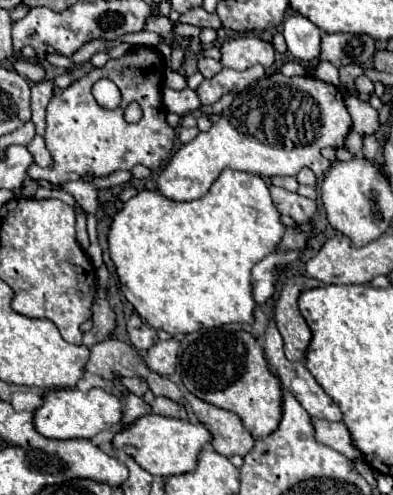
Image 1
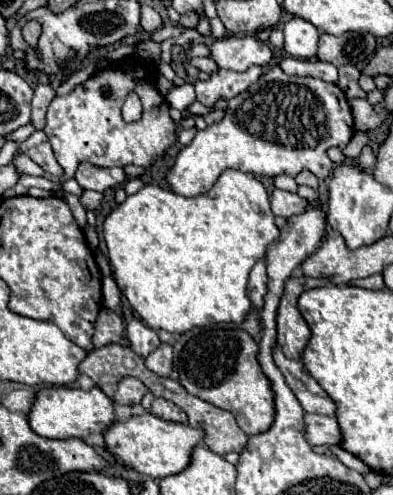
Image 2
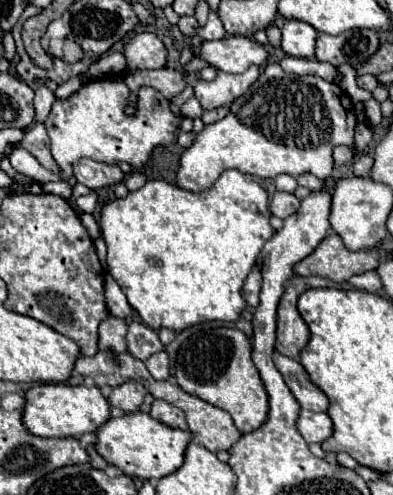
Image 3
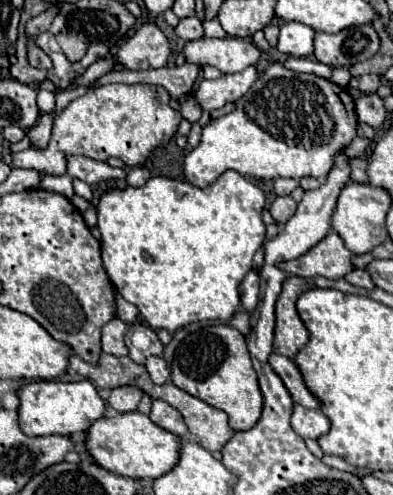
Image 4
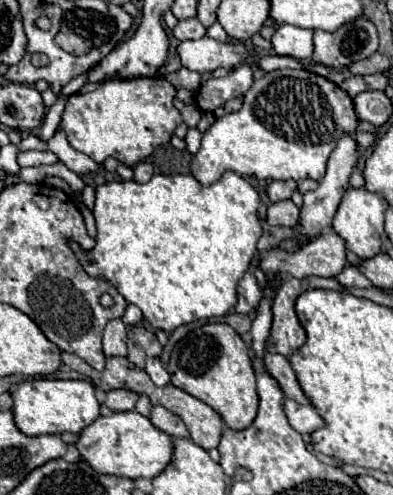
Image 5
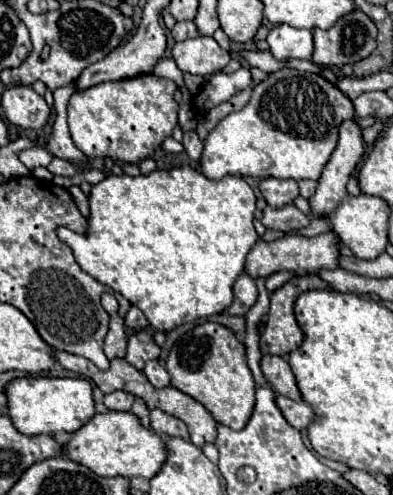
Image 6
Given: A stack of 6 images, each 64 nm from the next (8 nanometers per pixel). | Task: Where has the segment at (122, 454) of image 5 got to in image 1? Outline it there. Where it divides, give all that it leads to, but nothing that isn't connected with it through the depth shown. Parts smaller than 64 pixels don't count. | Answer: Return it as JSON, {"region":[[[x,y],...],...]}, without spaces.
{"region":[[[158,414],[140,416],[140,420],[122,426],[112,438],[116,450],[122,450],[130,458],[134,458],[136,464],[140,464],[140,468],[160,478],[194,470],[198,452],[208,442],[210,442],[210,432],[202,424],[192,424],[188,420],[174,420]]]}

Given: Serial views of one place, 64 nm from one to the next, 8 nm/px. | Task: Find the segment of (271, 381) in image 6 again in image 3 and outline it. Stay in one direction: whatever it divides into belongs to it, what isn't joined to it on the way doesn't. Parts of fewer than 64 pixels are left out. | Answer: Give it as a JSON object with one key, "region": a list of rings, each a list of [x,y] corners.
{"region":[[[274,354],[274,366],[278,368],[278,372],[282,374],[286,386],[292,390],[294,398],[298,400],[298,404],[306,410],[312,412],[326,412],[328,408],[328,398],[324,396],[324,392],[314,386],[306,374],[306,370],[302,368],[302,364],[298,360],[292,360],[284,354]]]}

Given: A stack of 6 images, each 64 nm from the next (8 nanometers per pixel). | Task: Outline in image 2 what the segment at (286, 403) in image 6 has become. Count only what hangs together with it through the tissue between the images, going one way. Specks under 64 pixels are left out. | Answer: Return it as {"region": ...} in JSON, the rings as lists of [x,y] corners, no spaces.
{"region":[[[306,412],[304,424],[306,424],[306,440],[312,446],[316,446],[316,444],[338,446],[340,444],[340,428],[338,428],[336,418],[316,416],[316,414]]]}

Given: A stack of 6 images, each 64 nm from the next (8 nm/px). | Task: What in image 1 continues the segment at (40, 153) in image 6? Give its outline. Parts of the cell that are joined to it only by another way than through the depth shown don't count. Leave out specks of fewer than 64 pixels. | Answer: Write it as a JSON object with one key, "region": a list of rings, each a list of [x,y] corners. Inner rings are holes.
{"region":[[[134,48],[122,58],[110,60],[102,68],[90,70],[84,78],[70,84],[62,94],[56,94],[46,110],[46,146],[54,158],[52,168],[28,168],[30,178],[44,178],[52,184],[64,184],[70,180],[80,180],[86,172],[96,176],[110,174],[114,170],[130,170],[136,164],[142,164],[150,170],[156,170],[160,162],[170,154],[176,132],[166,120],[166,108],[162,104],[162,60],[156,48]],[[108,78],[112,80],[122,94],[118,108],[102,108],[94,96],[94,82]],[[136,100],[142,106],[142,120],[136,124],[126,124],[124,108],[128,102]]]}

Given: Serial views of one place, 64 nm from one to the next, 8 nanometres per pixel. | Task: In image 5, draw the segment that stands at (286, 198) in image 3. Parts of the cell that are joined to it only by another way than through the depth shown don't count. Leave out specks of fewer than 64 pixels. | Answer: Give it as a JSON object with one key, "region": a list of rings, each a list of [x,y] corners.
{"region":[[[282,200],[268,206],[266,222],[270,226],[296,226],[300,222],[300,210],[292,200]]]}

